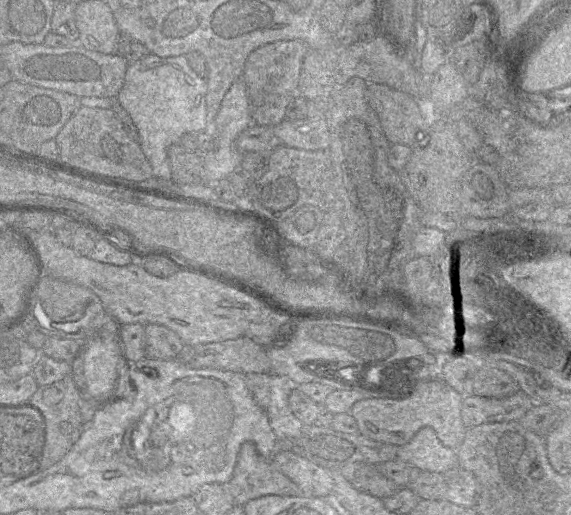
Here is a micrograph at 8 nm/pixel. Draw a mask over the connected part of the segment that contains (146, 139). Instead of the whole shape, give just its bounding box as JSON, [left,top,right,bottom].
[118,53,206,179]

